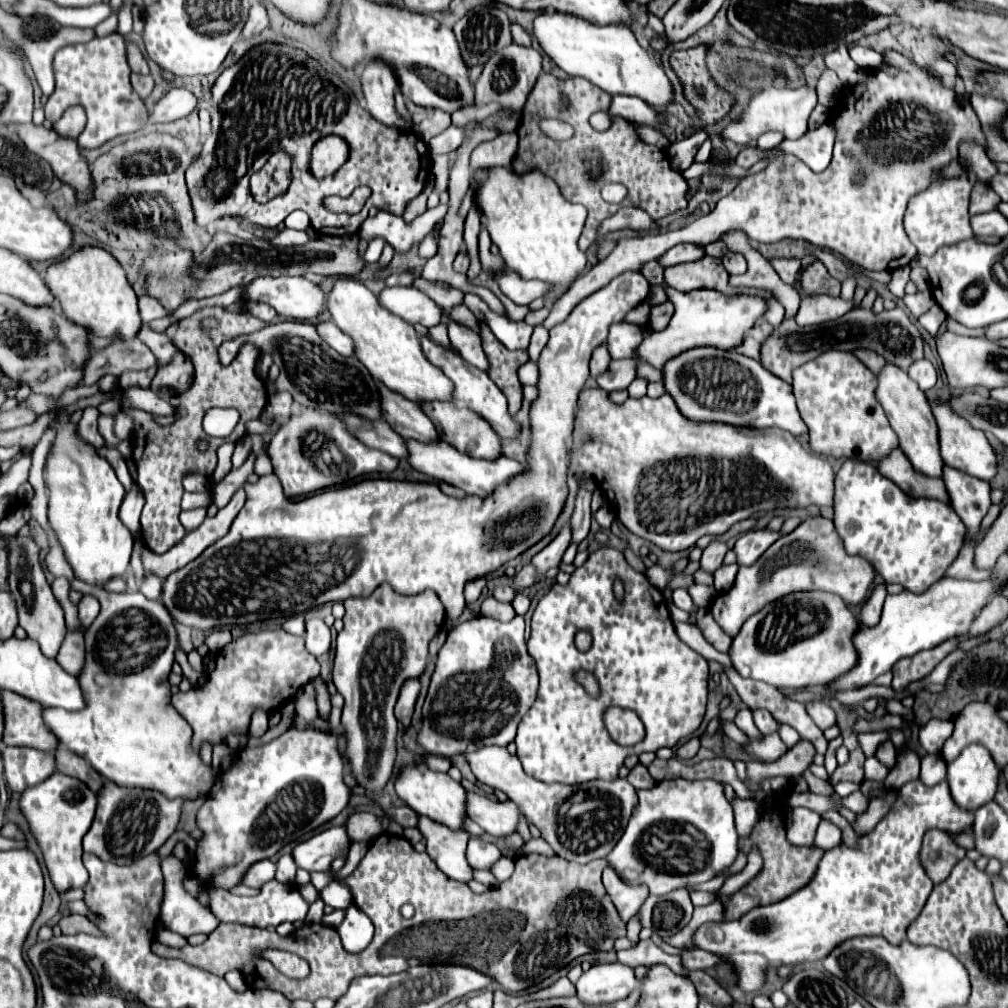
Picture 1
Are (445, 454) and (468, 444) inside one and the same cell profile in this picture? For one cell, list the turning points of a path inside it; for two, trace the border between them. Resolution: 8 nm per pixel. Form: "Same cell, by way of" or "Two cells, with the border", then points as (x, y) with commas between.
Two cells, with the border (442, 440), (451, 444), (458, 452), (467, 454), (472, 458), (496, 461), (505, 455)

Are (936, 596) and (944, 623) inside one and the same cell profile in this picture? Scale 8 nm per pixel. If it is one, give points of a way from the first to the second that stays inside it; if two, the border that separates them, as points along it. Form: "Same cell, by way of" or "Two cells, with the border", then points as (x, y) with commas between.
Same cell, by way of (941, 610)

